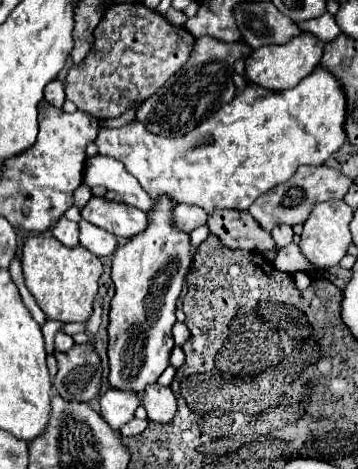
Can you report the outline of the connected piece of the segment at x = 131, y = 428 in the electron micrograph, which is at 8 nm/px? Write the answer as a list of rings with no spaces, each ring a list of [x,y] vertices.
[[[133,418],[131,422],[127,422],[123,428],[121,428],[121,436],[137,436],[137,434],[141,434],[145,428],[147,428],[147,420],[137,420],[137,418]]]

